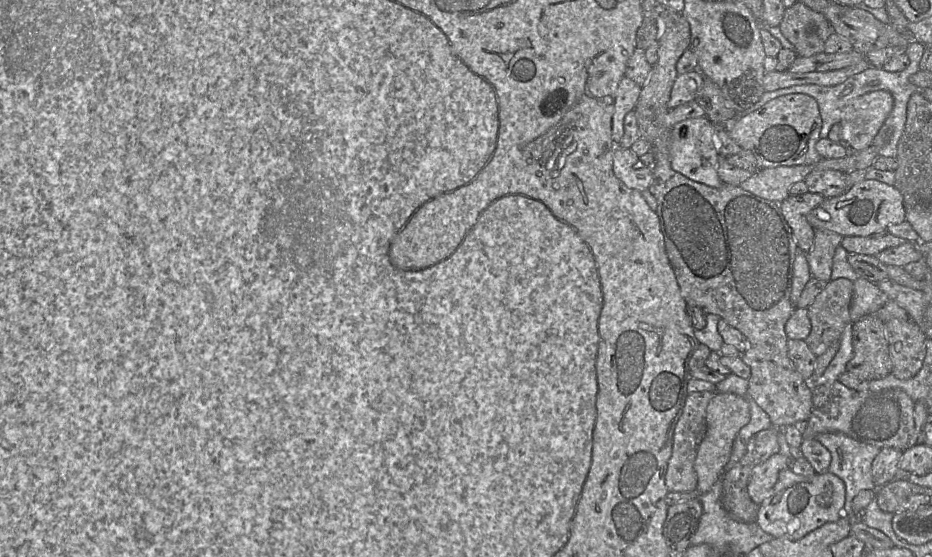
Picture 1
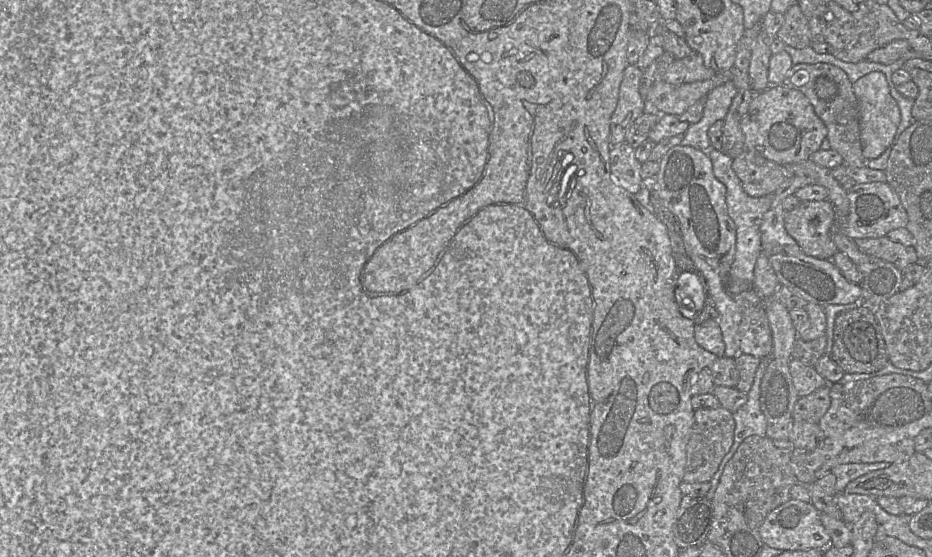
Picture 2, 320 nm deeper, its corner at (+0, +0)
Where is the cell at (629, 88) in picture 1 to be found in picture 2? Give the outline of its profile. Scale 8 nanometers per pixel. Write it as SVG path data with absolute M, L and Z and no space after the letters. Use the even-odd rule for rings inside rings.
M627 65L620 85L617 106L610 119L611 149L615 144L625 142L626 135L634 123L649 107L640 95L643 70L637 65Z

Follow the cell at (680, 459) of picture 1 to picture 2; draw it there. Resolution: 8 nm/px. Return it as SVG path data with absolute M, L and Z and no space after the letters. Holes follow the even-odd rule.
M723 407L694 410L694 421L686 445L686 465L682 481L686 483L710 482L723 457L733 443L735 421L730 411Z

